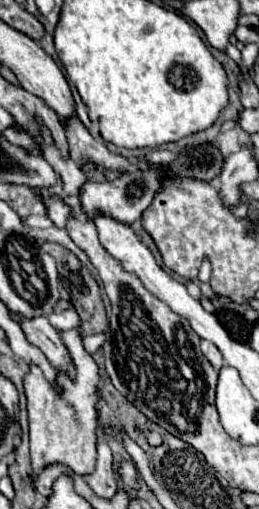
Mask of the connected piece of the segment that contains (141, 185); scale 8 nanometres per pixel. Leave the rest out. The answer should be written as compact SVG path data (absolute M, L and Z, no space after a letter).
M148 169L148 171L136 171L136 173L124 173L112 181L86 181L80 187L80 207L86 215L96 217L106 213L108 217L124 223L124 225L132 225L134 221L140 219L142 211L150 205L154 193L160 187L160 173L156 169Z

